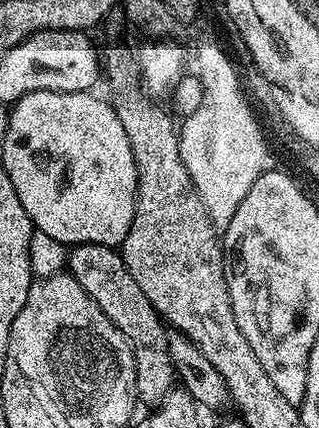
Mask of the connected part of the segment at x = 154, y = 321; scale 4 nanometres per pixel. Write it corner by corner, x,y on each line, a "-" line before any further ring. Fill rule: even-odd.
84,242
81,246
69,250
67,263
68,273
79,280
79,288
91,296
99,304
99,308
123,332
131,352
135,356
135,388
137,402
140,405
156,408
175,389
175,375
171,364
171,352
167,348
169,330
157,309
147,300
143,288
135,284
135,276
121,259
120,253
114,247
100,246

